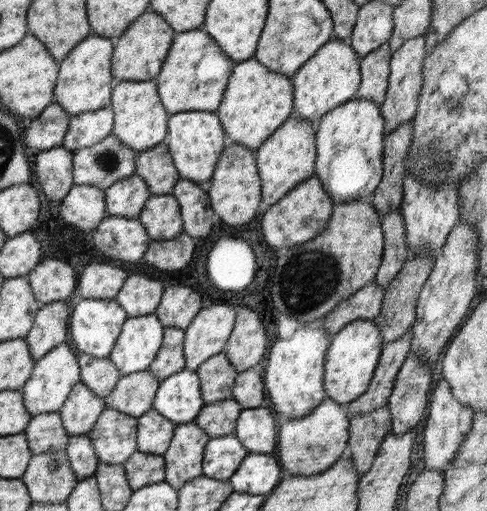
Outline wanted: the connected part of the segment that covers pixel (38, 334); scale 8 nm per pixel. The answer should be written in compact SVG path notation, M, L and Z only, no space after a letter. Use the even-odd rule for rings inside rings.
M54 301L40 308L34 325L25 336L34 360L40 360L49 350L65 342L71 312L65 301Z

